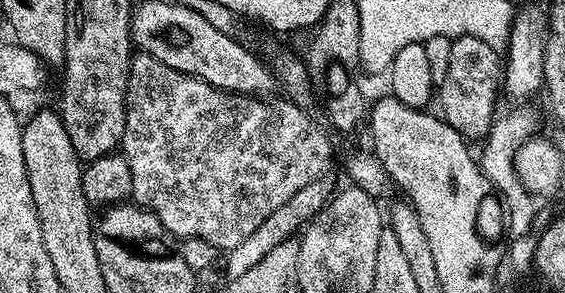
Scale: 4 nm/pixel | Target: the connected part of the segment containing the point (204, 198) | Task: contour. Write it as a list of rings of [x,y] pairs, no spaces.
[[[139,51],[130,61],[130,73],[128,74],[128,90],[126,91],[126,121],[124,122],[124,138],[120,145],[120,151],[128,162],[128,170],[132,170],[132,190],[130,191],[133,203],[139,208],[146,208],[156,218],[160,218],[163,229],[167,233],[185,238],[195,236],[203,239],[217,250],[229,250],[240,246],[276,206],[284,206],[288,198],[296,194],[296,190],[304,190],[310,180],[317,180],[322,172],[330,164],[330,140],[322,133],[322,128],[314,124],[314,116],[311,113],[300,110],[289,99],[281,98],[275,104],[266,104],[265,99],[257,96],[240,96],[237,92],[225,92],[219,88],[213,88],[208,82],[204,82],[195,76],[184,74],[180,70],[172,70],[172,66],[164,66],[156,58],[148,53]]]

